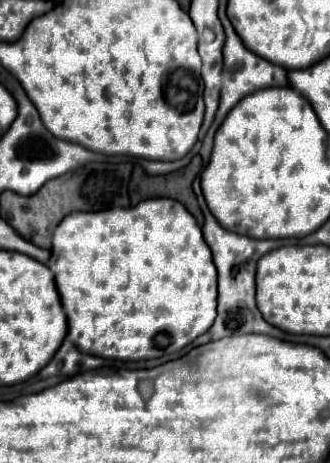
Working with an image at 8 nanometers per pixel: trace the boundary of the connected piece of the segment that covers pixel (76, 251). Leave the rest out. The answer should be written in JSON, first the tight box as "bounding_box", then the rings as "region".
{"bounding_box":[46,199,216,361],"region":[[[146,199],[136,207],[122,209],[114,207],[108,211],[94,211],[94,213],[70,213],[66,215],[56,231],[52,233],[52,255],[46,267],[54,273],[56,289],[60,293],[60,301],[64,313],[68,317],[68,339],[74,347],[82,353],[104,357],[104,359],[126,359],[126,361],[140,361],[140,359],[154,359],[160,355],[172,355],[192,343],[198,335],[206,333],[216,317],[216,267],[212,263],[212,253],[206,241],[202,239],[202,231],[196,219],[186,211],[186,207],[174,199]]]}

